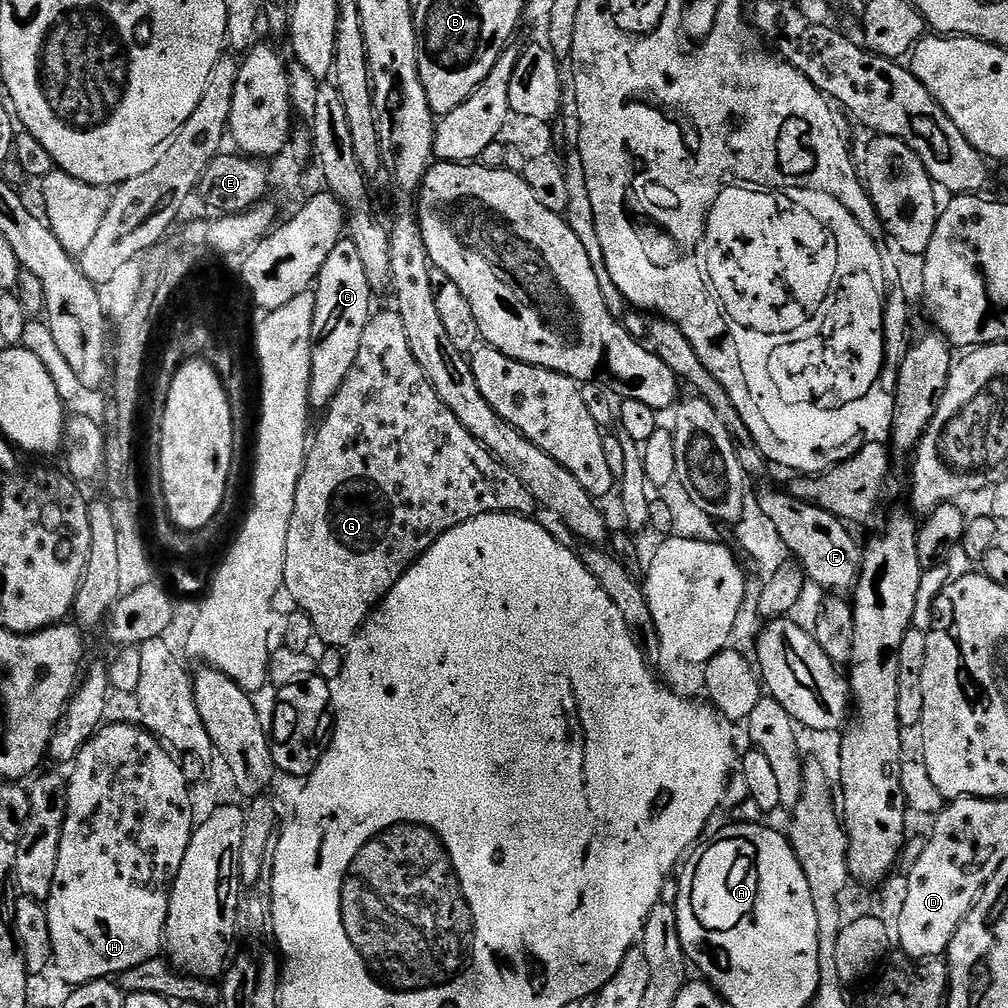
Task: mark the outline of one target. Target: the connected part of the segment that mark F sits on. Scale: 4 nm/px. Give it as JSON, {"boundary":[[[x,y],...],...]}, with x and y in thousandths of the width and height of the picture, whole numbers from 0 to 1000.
{"boundary":[[[762,480],[750,489],[750,495],[758,510],[766,515],[766,520],[780,539],[783,549],[793,553],[790,554],[804,577],[806,575],[821,584],[821,587],[840,587],[839,585],[844,586],[848,582],[855,564],[857,546],[835,516],[810,500],[790,495],[780,486],[772,486]]]}

